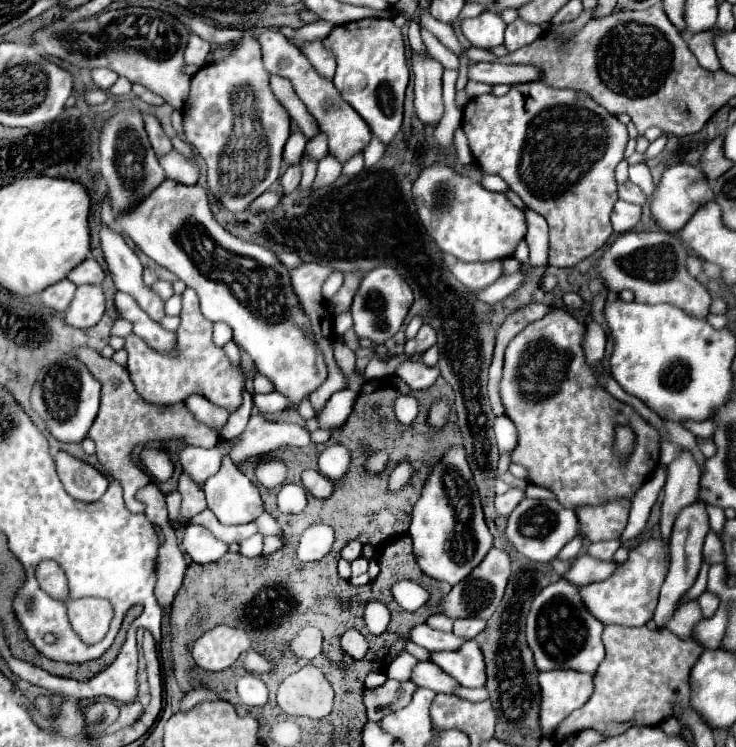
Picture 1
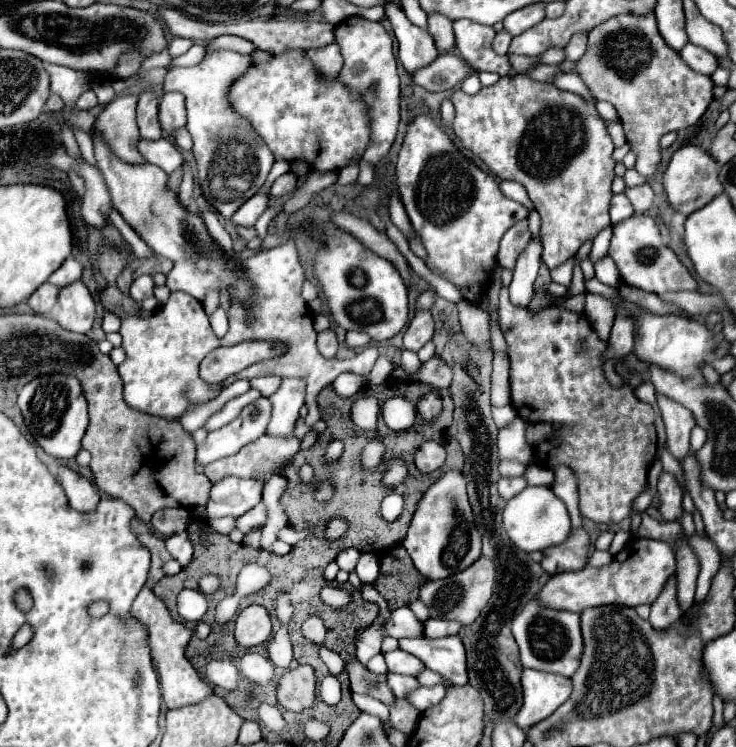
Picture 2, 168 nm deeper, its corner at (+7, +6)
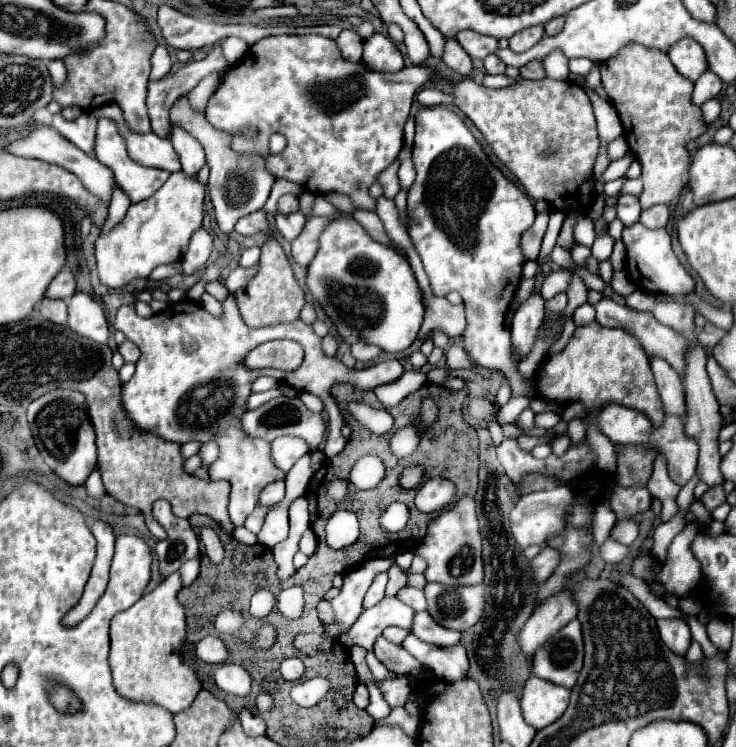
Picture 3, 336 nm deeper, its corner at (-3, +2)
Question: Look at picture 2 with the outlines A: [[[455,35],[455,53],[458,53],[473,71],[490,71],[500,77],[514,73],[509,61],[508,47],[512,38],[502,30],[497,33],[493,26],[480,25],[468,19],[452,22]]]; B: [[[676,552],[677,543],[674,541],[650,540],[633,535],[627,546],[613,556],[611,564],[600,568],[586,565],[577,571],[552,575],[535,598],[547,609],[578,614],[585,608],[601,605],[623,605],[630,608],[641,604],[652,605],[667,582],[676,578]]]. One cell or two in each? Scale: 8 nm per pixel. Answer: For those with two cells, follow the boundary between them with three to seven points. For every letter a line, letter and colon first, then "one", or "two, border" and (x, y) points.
A: two, border (496, 34), (492, 39), (491, 46), (498, 54), (506, 55)
B: one

